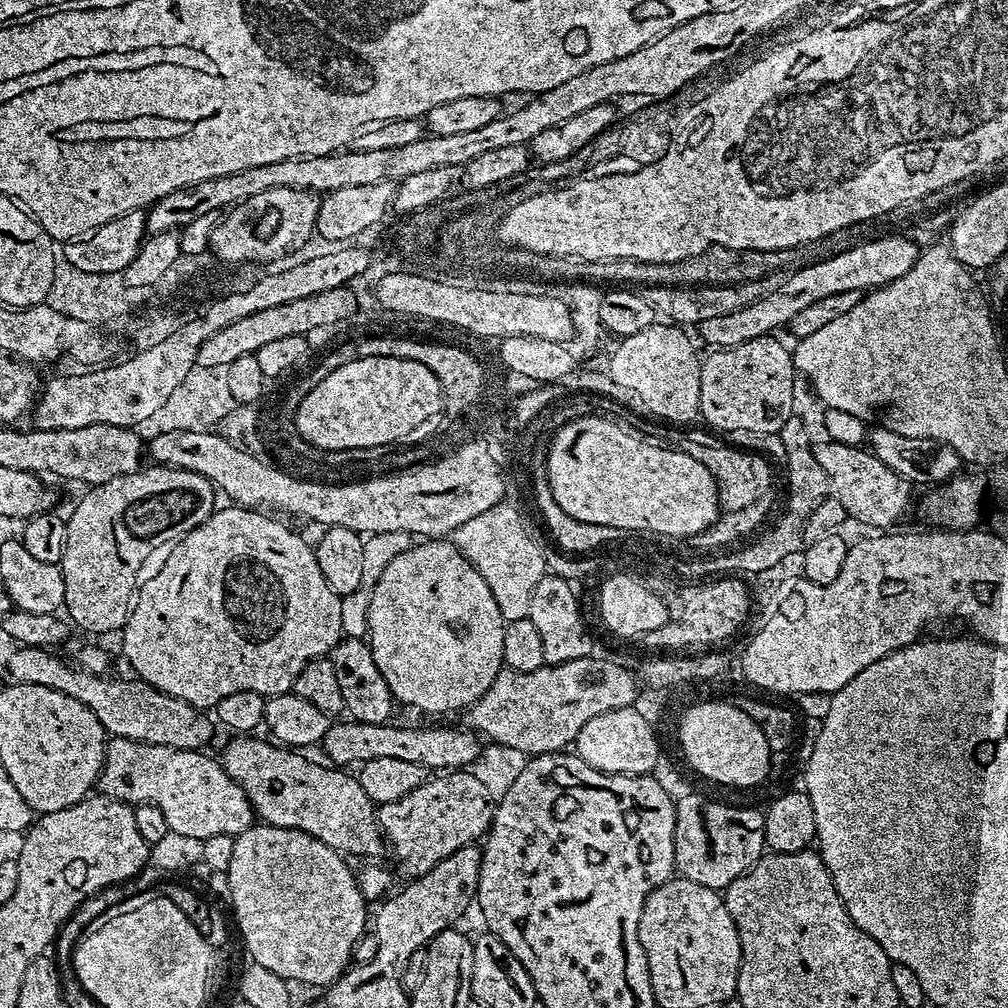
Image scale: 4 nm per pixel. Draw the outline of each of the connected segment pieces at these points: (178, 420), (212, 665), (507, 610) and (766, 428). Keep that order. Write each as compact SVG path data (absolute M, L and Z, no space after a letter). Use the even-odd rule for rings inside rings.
M196 365L186 374L185 381L181 383L167 398L165 405L150 414L136 426L141 439L149 439L151 435L169 433L172 430L196 429L199 432L211 431L217 427L223 418L231 412L236 405L230 390L230 376L228 366L202 367Z
M248 506L227 507L221 507L213 512L212 517L202 522L196 529L200 532L228 532L226 536L232 536L232 538L222 540L230 548L230 554L226 556L228 560L224 560L224 556L220 556L220 558L206 556L206 562L200 562L200 560L194 562L194 558L188 558L186 552L182 552L184 543L180 539L175 541L167 551L151 552L146 558L143 570L140 571L141 584L134 597L132 611L128 614L128 621L124 623L122 629L124 656L128 659L129 666L136 671L133 673L139 679L145 680L147 684L153 684L158 690L176 696L201 710L215 709L216 704L222 702L222 698L226 698L226 694L235 694L237 690L254 690L265 698L292 691L292 683L294 678L298 678L302 666L306 666L310 660L327 657L345 635L345 601L334 590L330 590L330 582L326 582L326 578L322 578L322 570L318 570L318 558L313 545L307 544L294 529L287 528L282 521L275 520L272 516L263 516L260 513L263 511L253 510Z
M505 502L478 514L478 518L470 518L470 522L462 522L454 534L454 543L482 574L486 586L490 586L490 594L494 594L494 602L498 602L505 621L525 619L534 586L546 574L546 561L542 547L528 533L519 510L511 502Z
M769 334L762 338L754 338L750 342L742 342L742 346L734 346L733 348L721 348L719 350L709 351L708 357L703 357L700 365L700 416L712 428L721 428L724 432L761 432L762 435L779 434L782 429L789 427L792 416L792 399L796 396L796 380L798 381L798 373L795 364L792 363L792 352L784 349L782 345L776 341L775 335Z

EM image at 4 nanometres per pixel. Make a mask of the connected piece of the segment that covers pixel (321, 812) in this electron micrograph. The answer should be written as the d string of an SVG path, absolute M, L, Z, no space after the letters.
M236 734L224 748L222 763L224 769L238 786L248 795L252 811L265 824L273 824L276 828L289 828L305 832L318 842L330 846L336 852L352 856L372 856L385 843L383 832L380 831L377 805L362 790L359 779L352 776L351 771L340 766L319 764L316 760L307 760L305 753L293 750L271 739L259 740L256 734Z

